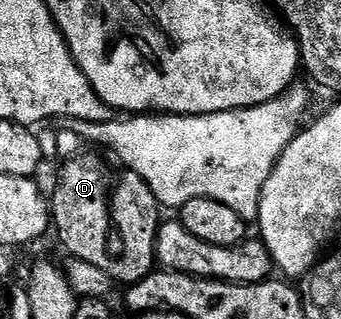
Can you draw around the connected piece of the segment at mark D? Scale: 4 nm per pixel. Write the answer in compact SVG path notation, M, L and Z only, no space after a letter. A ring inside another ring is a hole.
M80 152L60 163L58 188L51 195L51 226L57 230L64 252L70 258L87 260L95 268L103 268L113 277L114 283L141 282L154 271L157 264L157 236L161 230L163 215L156 189L133 170L125 170L117 182L111 198L109 221L109 166L97 154ZM111 227L116 228L124 239L125 251L121 257L107 254L107 236Z

